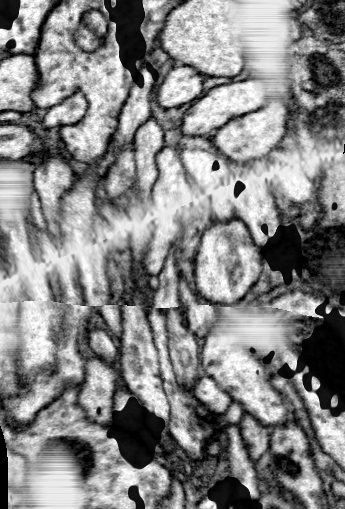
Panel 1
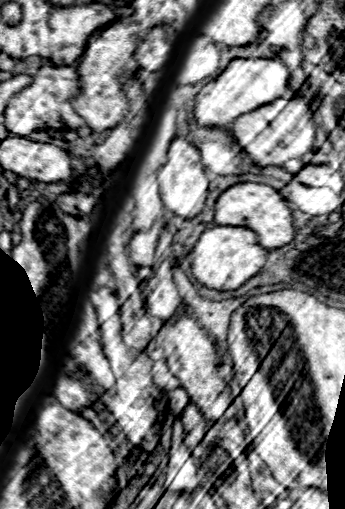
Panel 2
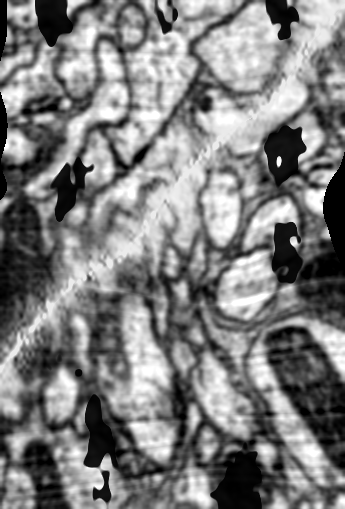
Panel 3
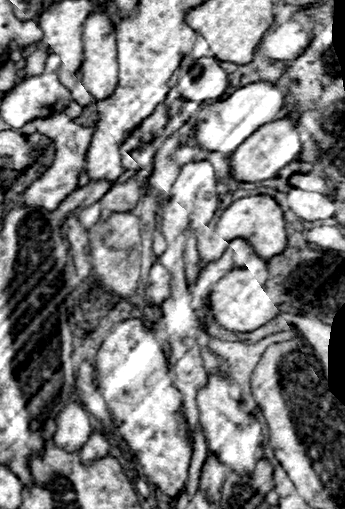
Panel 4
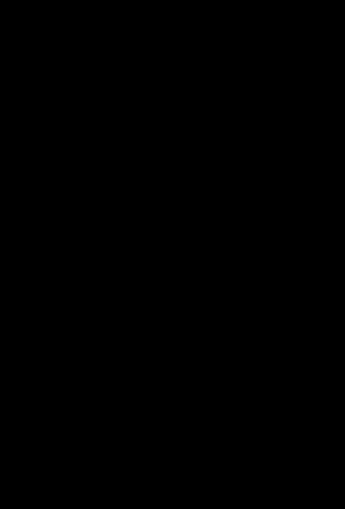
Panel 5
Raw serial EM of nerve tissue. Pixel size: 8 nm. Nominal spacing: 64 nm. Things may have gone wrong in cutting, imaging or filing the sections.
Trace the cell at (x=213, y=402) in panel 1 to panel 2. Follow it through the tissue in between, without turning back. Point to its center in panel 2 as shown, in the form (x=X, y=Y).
(x=161, y=378)

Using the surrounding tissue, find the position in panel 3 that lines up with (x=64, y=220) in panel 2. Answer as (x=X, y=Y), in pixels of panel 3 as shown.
(x=35, y=202)

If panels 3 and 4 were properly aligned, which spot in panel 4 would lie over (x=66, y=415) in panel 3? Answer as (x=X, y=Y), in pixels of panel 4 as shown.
(x=77, y=437)

